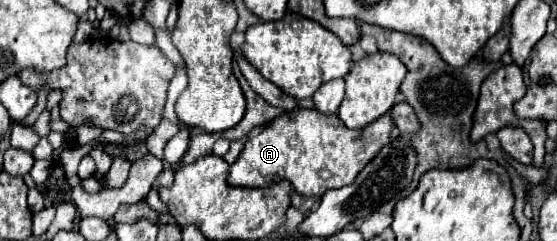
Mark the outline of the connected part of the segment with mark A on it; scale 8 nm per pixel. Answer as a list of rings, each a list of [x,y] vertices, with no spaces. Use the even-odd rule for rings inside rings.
[[[316,109],[282,113],[246,141],[240,157],[230,165],[228,183],[234,187],[270,187],[286,179],[300,195],[320,197],[328,189],[350,185],[368,161],[390,143],[394,127],[394,119],[388,113],[360,131],[344,127],[338,115],[320,115]],[[322,173],[330,173],[330,177],[324,178]]]

